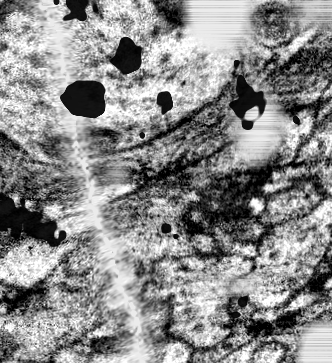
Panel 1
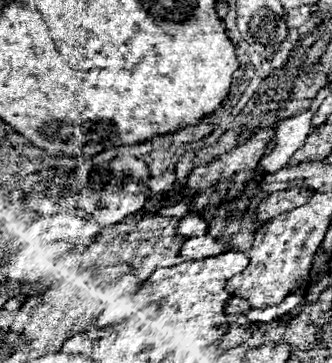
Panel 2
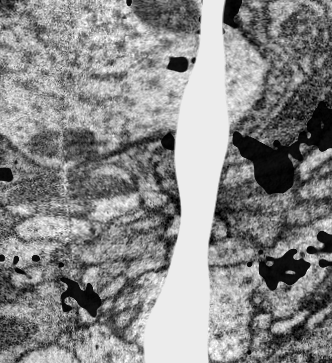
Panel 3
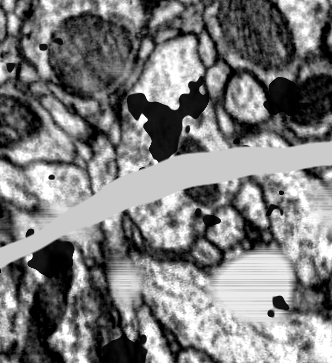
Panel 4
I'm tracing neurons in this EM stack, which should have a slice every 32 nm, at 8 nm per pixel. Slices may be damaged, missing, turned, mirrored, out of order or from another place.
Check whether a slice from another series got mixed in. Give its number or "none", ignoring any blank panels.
4

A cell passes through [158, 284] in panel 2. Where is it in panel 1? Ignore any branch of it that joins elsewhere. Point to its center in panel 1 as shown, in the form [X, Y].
[197, 286]

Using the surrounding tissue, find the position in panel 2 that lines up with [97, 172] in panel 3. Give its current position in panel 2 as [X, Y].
[119, 165]

